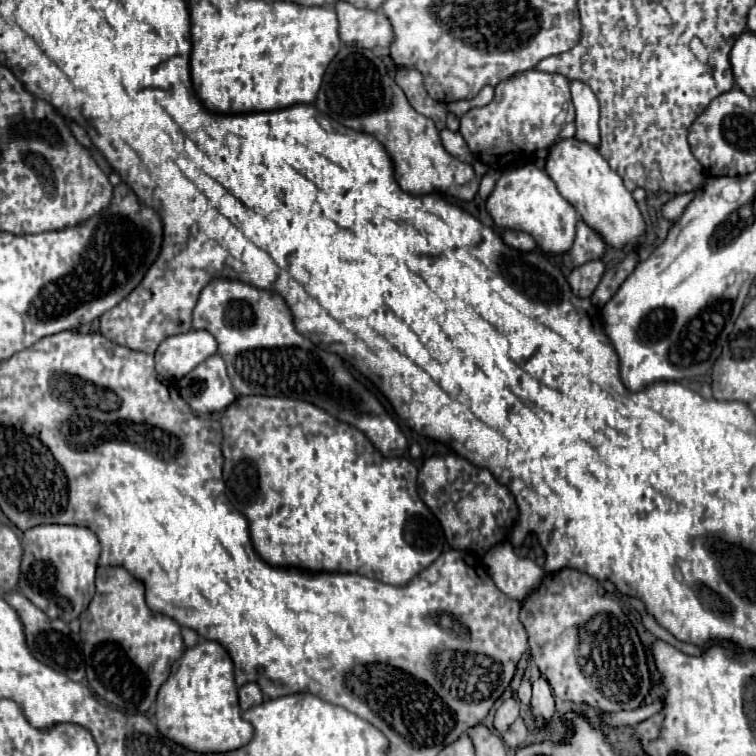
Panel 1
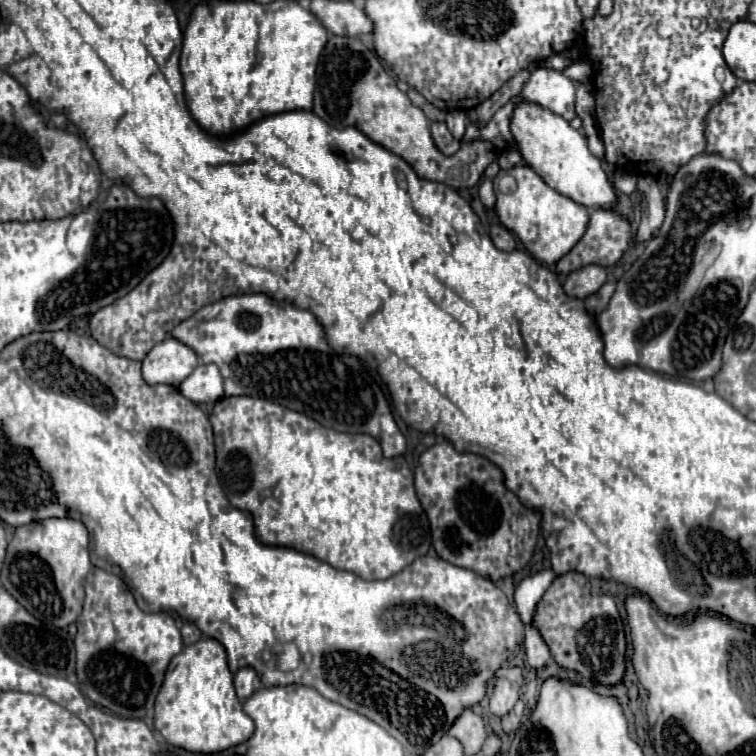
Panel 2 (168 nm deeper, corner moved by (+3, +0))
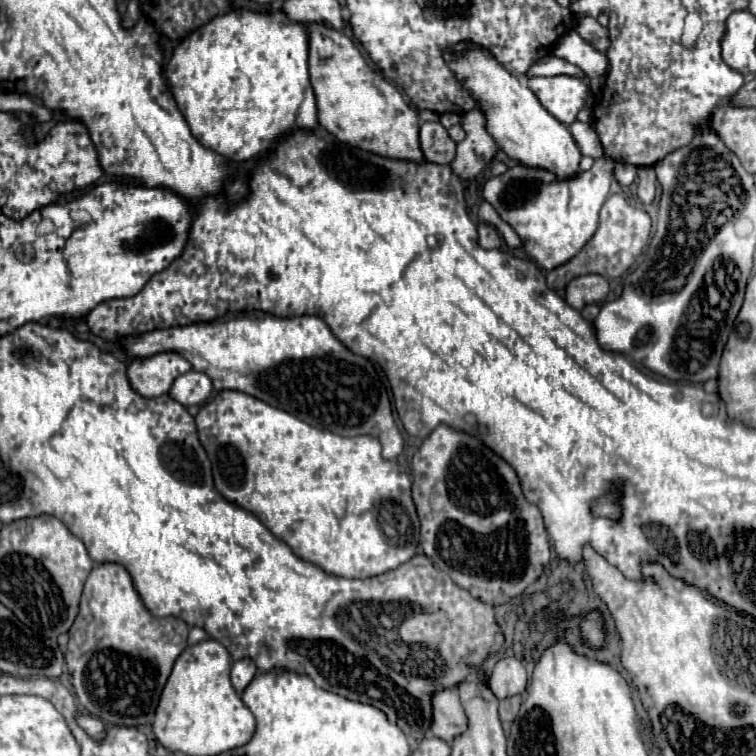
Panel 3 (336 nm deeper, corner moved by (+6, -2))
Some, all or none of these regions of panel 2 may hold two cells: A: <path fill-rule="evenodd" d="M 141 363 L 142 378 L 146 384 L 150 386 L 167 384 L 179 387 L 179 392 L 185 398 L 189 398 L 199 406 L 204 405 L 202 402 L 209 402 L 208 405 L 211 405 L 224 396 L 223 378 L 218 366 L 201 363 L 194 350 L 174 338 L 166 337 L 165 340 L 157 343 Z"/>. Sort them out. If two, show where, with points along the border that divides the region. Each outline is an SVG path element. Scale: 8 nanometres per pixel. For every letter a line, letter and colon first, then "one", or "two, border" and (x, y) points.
A: two, border (199, 361), (189, 374), (179, 386)

